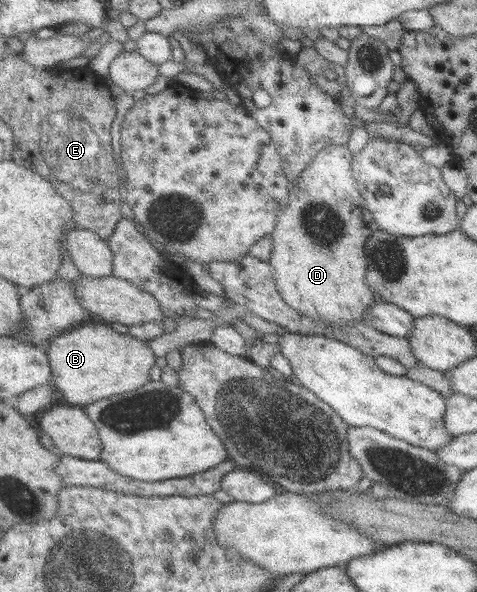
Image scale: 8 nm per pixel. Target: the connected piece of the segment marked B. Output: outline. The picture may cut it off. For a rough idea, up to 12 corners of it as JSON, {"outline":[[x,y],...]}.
{"outline":[[93,320],[45,345],[53,386],[86,407],[151,382],[147,341]]}

